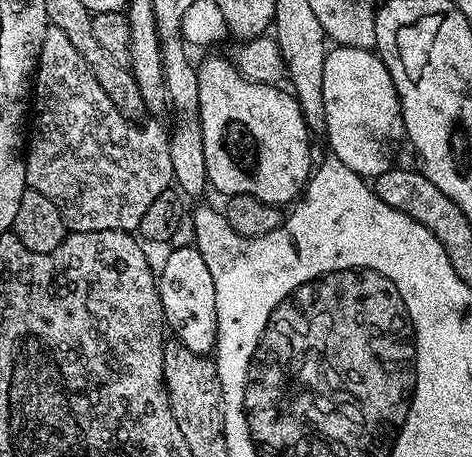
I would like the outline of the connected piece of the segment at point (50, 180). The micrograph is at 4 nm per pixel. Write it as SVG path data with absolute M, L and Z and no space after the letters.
M47 24L44 31L44 43L40 43L38 63L32 74L32 117L33 113L34 126L31 129L29 126L28 148L24 153L26 184L29 188L40 191L40 195L52 199L52 203L56 203L60 215L66 221L67 230L75 233L83 233L84 231L124 231L129 233L137 230L140 219L144 219L144 211L148 211L148 206L152 204L152 199L156 199L156 195L171 188L174 181L174 168L172 167L172 151L170 150L170 135L167 126L162 126L158 122L161 120L158 119L147 120L146 126L142 126L142 123L131 123L126 116L116 109L112 99L108 99L108 95L104 95L104 87L100 87L100 83L96 83L96 75L91 71L90 64L86 62L84 55L80 55L80 51L76 51L76 47L72 47L71 41L64 36L64 31L60 31L60 27L51 24Z

